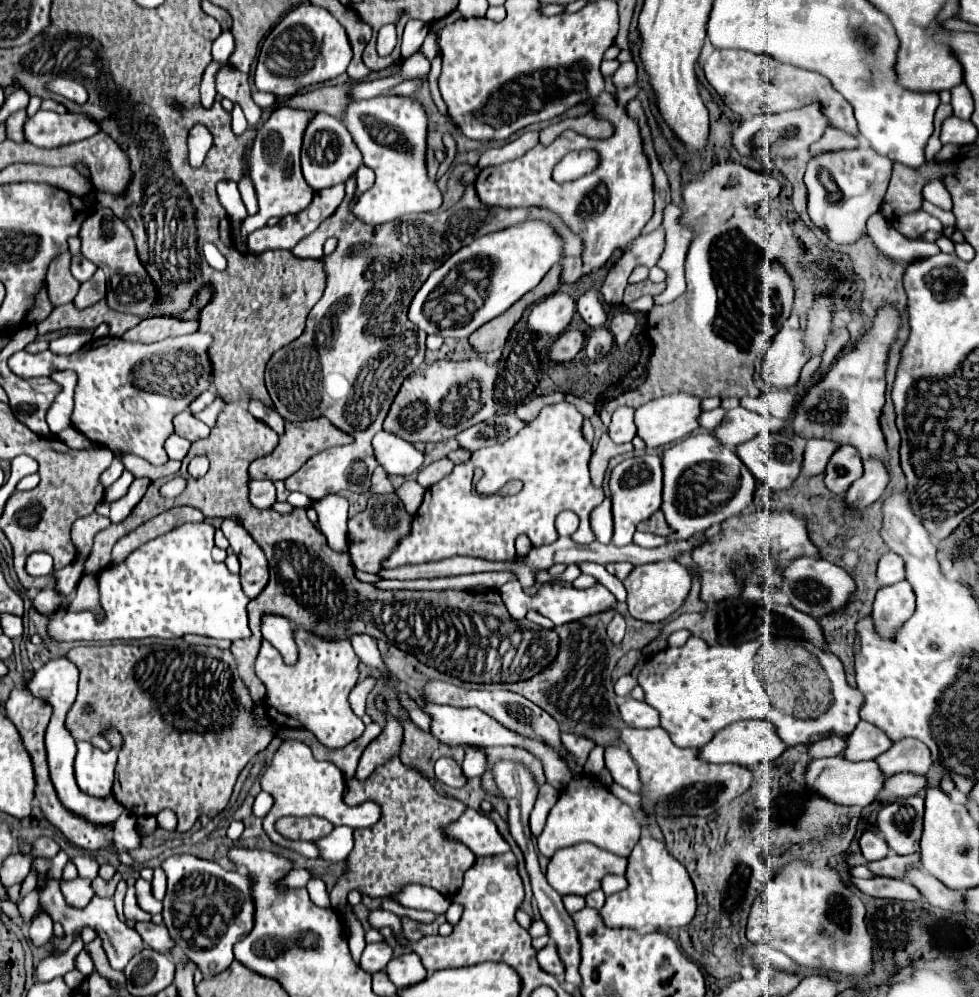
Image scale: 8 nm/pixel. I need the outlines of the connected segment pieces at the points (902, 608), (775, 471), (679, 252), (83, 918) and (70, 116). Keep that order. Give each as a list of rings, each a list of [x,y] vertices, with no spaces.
[[[896,582],[878,590],[872,622],[882,638],[892,640],[894,632],[914,614],[914,592],[908,582]]]
[[[764,432],[764,434],[758,434],[756,438],[750,438],[748,442],[736,446],[738,458],[748,466],[748,470],[758,480],[762,480],[772,490],[782,490],[782,488],[792,486],[792,482],[800,474],[802,452],[804,452],[804,446],[798,444],[796,438],[792,434],[788,434],[788,432],[778,432],[778,434]]]
[[[668,204],[664,208],[664,232],[666,232],[666,246],[664,246],[664,254],[660,256],[660,260],[656,262],[656,266],[660,266],[662,270],[668,272],[668,280],[666,280],[666,290],[658,296],[654,296],[654,304],[662,306],[662,304],[670,304],[674,302],[686,288],[684,282],[684,256],[686,256],[686,248],[690,244],[692,238],[692,230],[686,230],[684,226],[678,224],[682,210],[676,204]]]
[[[94,896],[86,908],[72,910],[72,916],[80,928],[92,926],[100,934],[102,946],[108,952],[112,968],[116,970],[124,970],[130,958],[144,948],[140,934],[120,922],[112,898]]]
[[[38,110],[24,124],[24,136],[34,146],[58,148],[100,132],[100,124],[86,114],[46,112]]]

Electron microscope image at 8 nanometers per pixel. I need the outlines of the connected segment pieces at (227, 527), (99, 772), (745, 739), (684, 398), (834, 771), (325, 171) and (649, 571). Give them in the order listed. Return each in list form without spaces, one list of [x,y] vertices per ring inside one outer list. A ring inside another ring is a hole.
[[[224,519],[220,529],[228,538],[232,552],[240,560],[240,578],[246,596],[256,598],[268,582],[268,562],[264,552],[252,540],[252,536],[233,519]]]
[[[78,742],[76,754],[76,782],[80,790],[90,796],[110,796],[114,781],[116,754],[114,750],[102,752],[88,742]]]
[[[744,720],[726,726],[720,730],[708,744],[698,748],[698,758],[710,764],[738,764],[738,766],[754,766],[760,762],[772,762],[786,750],[784,742],[778,738],[774,726],[764,720]]]
[[[672,394],[672,396],[662,396],[656,400],[650,400],[648,404],[642,404],[634,412],[634,422],[636,422],[636,434],[646,442],[646,448],[658,448],[670,442],[676,442],[690,432],[698,428],[698,418],[700,414],[700,398],[690,396],[690,394]]]
[[[840,756],[834,758],[820,758],[820,760],[812,760],[808,764],[808,770],[804,772],[804,784],[812,790],[816,790],[816,794],[828,798],[828,802],[836,802],[836,804],[844,804],[844,806],[868,806],[878,792],[882,790],[884,778],[882,772],[878,770],[874,760],[868,762],[848,762]]]
[[[324,112],[314,114],[312,122],[308,122],[304,130],[304,142],[302,142],[302,172],[306,182],[318,192],[334,184],[346,182],[352,174],[356,174],[360,166],[362,166],[362,154],[352,142],[344,124],[330,114]]]
[[[668,560],[668,562],[652,562],[652,564],[644,564],[644,566],[636,566],[628,578],[624,580],[624,586],[628,590],[628,610],[632,616],[640,614],[638,620],[644,622],[662,622],[664,618],[668,618],[676,608],[682,606],[684,598],[688,596],[690,590],[690,574],[686,570],[686,566],[680,566],[676,560]]]

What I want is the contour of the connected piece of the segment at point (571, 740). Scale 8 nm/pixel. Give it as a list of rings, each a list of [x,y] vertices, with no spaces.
[[[562,734],[560,738],[562,738],[564,748],[574,756],[574,760],[578,764],[584,764],[588,752],[596,746],[590,738],[576,738],[576,734]]]

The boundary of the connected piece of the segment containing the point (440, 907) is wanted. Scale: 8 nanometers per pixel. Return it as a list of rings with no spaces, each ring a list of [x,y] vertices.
[[[412,884],[412,886],[404,886],[404,890],[390,894],[392,900],[396,900],[402,906],[408,908],[420,908],[420,910],[432,910],[436,914],[444,914],[450,906],[450,898],[444,898],[440,892],[420,886],[420,884]]]

